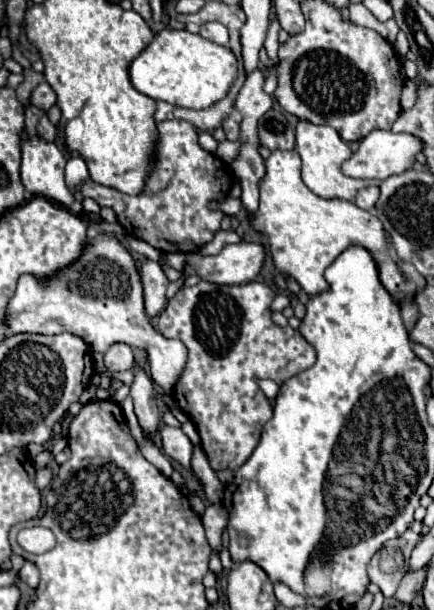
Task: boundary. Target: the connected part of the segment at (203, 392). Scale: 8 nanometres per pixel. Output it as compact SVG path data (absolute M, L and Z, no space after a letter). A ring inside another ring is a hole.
M201 280L201 282L195 284L195 286L183 286L183 288L167 302L167 308L159 314L159 324L157 324L159 332L161 332L165 338L177 338L177 340L181 340L181 342L185 344L187 352L189 352L189 354L187 354L187 364L185 364L185 368L183 368L183 372L181 372L177 384L173 386L171 396L173 396L175 404L193 420L193 424L195 424L195 428L197 428L197 432L199 432L199 436L201 436L203 452L207 454L209 466L211 466L215 472L225 470L225 468L237 470L237 468L253 454L255 446L259 444L261 430L263 430L265 422L269 422L271 416L273 416L273 408L271 408L267 396L263 394L263 390L259 388L259 380L271 378L271 380L275 380L277 384L283 384L285 380L293 378L295 374L299 374L299 372L303 372L303 370L307 370L309 366L315 364L315 350L313 350L313 346L311 346L297 330L293 330L293 328L281 328L281 326L273 324L273 320L271 320L271 302L273 302L273 298L275 298L275 292L273 292L267 284L263 284L263 282L247 282L247 284L239 284L239 286L223 286L223 284L213 284L213 282Z

